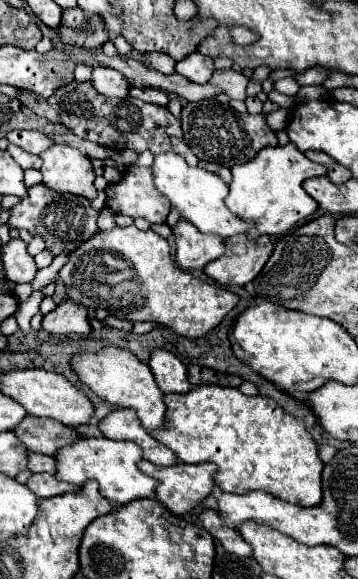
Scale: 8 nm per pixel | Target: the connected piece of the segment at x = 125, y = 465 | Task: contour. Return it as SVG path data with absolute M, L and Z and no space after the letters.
M81 438L81 440L75 440L75 444L61 448L55 454L55 462L57 462L55 478L75 486L85 484L87 480L97 480L99 492L103 492L107 500L113 500L117 504L127 504L137 498L149 498L155 494L157 480L143 474L137 468L137 462L141 458L143 458L141 448L133 442L125 442L125 440L115 442L109 438Z

